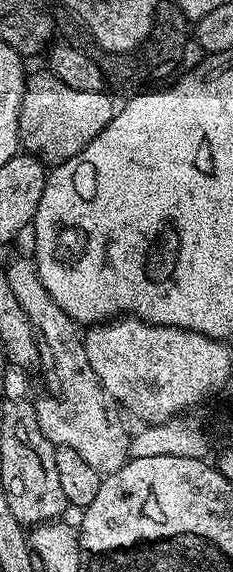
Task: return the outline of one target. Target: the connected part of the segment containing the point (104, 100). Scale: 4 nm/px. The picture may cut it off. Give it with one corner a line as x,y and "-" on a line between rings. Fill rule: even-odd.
48,70
31,71
26,77
26,89
20,102
18,115
18,142
29,155
38,157
43,164
62,164
68,158
80,154
108,126
114,116
116,104
106,97
105,91
89,92
72,90
64,86

